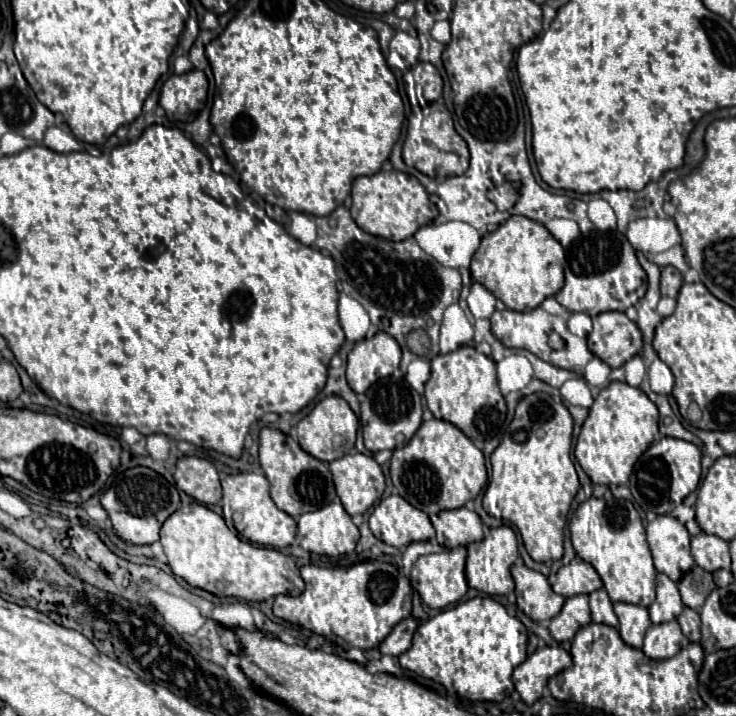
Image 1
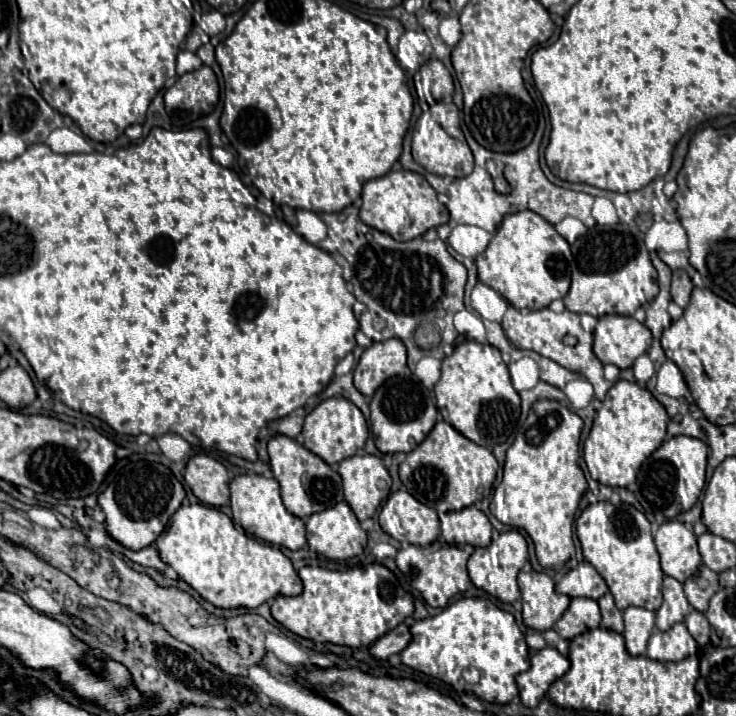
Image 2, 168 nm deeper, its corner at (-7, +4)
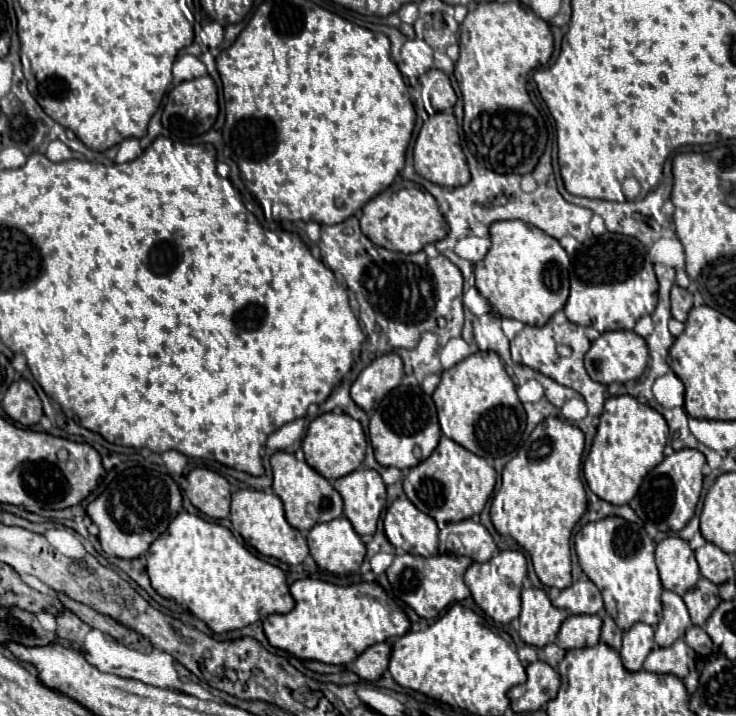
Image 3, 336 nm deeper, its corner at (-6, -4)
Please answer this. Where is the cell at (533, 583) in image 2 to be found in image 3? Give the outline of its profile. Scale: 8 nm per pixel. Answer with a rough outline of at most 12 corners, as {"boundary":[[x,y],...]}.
{"boundary":[[542,588],[522,590],[520,638],[530,646],[556,640],[568,618]]}

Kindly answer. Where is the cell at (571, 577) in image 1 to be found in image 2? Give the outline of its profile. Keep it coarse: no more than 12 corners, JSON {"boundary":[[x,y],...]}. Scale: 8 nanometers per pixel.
{"boundary":[[589,562],[563,576],[557,592],[599,600],[607,584]]}

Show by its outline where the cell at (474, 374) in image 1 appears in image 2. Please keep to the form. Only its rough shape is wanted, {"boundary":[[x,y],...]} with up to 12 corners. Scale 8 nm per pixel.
{"boundary":[[455,346],[435,384],[437,410],[489,450],[519,424],[501,352]]}

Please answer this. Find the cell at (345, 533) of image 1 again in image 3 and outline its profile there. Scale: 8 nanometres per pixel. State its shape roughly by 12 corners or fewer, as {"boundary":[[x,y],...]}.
{"boundary":[[348,518],[308,532],[314,562],[334,574],[358,570],[366,546]]}

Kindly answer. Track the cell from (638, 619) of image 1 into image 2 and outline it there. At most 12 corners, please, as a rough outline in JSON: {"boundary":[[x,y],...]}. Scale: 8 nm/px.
{"boundary":[[651,610],[623,612],[623,638],[631,656],[645,654],[655,630]]}

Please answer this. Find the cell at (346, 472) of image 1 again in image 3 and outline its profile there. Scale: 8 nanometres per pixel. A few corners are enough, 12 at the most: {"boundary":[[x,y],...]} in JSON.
{"boundary":[[376,470],[334,482],[358,534],[374,534],[386,506]]}

